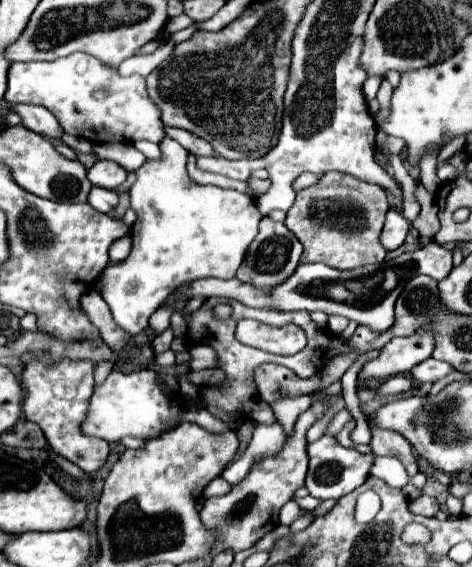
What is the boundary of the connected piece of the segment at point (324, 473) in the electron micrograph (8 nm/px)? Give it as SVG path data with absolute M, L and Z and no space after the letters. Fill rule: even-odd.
M322 436L316 442L308 444L308 458L310 458L310 466L308 466L308 476L306 476L306 490L310 492L310 496L314 498L342 498L346 494L350 494L352 490L356 490L358 486L362 486L368 478L370 466L374 462L374 454L360 454L358 450L350 450L344 448L336 442L336 438L332 436Z

